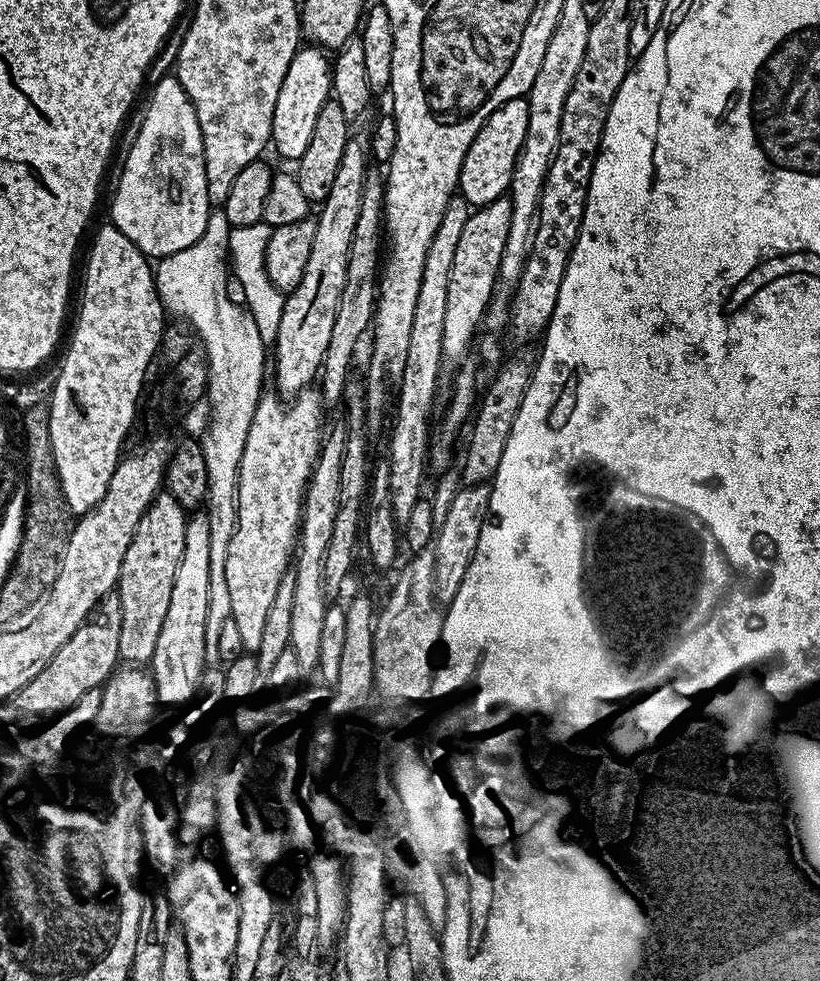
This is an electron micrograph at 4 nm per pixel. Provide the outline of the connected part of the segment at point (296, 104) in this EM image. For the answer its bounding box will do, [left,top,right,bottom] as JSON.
[270,46,332,162]

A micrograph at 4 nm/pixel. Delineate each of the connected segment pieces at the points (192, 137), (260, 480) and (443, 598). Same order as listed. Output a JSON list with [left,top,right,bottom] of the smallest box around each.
[[111,74,209,258],[226,391,326,654],[434,483,491,602]]

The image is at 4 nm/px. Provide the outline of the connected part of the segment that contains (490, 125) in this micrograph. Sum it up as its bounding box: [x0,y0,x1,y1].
[458,98,528,205]

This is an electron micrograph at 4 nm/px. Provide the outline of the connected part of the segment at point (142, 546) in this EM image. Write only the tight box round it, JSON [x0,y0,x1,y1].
[118,490,187,665]

